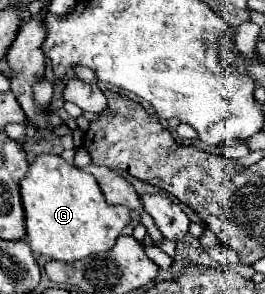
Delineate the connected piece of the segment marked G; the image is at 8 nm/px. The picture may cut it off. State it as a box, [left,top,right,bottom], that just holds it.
[19,154,131,262]

